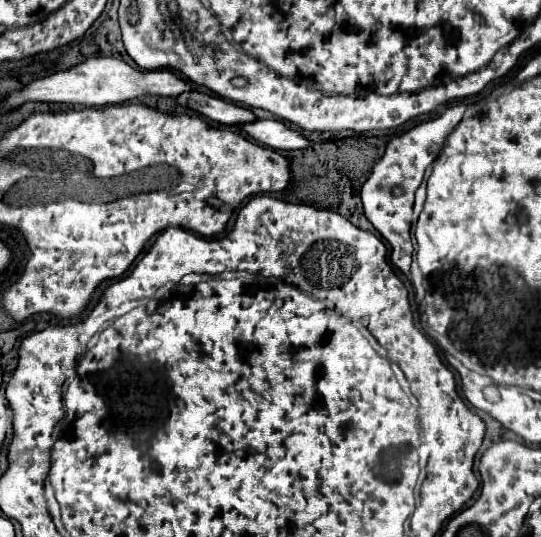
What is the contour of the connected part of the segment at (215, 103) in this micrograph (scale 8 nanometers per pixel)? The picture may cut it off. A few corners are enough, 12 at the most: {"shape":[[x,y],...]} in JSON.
{"shape":[[183,92],[181,106],[213,122],[257,120],[251,110],[203,92]]}

